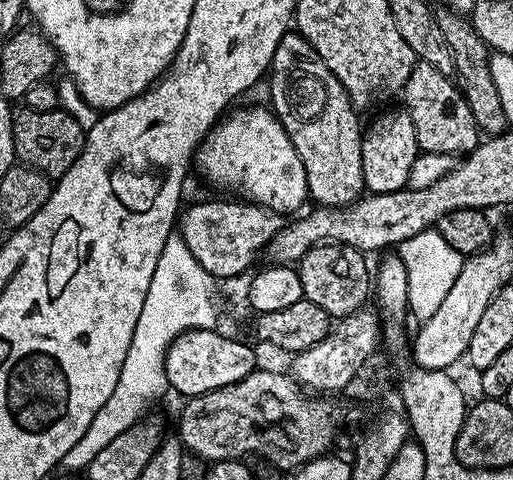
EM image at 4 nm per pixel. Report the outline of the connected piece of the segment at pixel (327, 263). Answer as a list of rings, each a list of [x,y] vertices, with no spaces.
[[[319,246],[311,248],[297,269],[302,283],[302,295],[308,302],[316,302],[320,310],[332,318],[345,318],[367,307],[366,299],[372,296],[372,268],[366,265],[367,257],[354,248]]]

